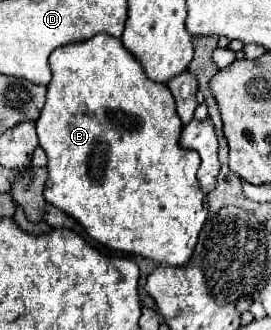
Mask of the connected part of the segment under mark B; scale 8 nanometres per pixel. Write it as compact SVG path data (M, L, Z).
M99 33L87 41L77 41L77 43L69 43L63 47L57 47L51 57L49 57L49 65L53 71L53 79L47 87L47 103L41 111L41 117L37 119L37 135L39 135L39 145L43 147L43 151L49 157L47 169L49 169L49 179L45 185L45 199L47 203L55 205L57 209L61 209L63 213L71 215L73 219L77 219L85 231L101 245L113 249L113 251L123 251L123 253L137 253L141 257L153 259L157 263L163 265L173 265L173 267L183 267L191 253L193 247L197 243L197 235L207 219L207 195L201 191L199 183L197 183L197 169L199 169L199 155L197 151L189 151L179 147L179 137L181 137L181 129L183 123L175 111L175 99L169 91L169 87L165 83L153 83L141 63L123 47L119 37L107 35L107 33Z

